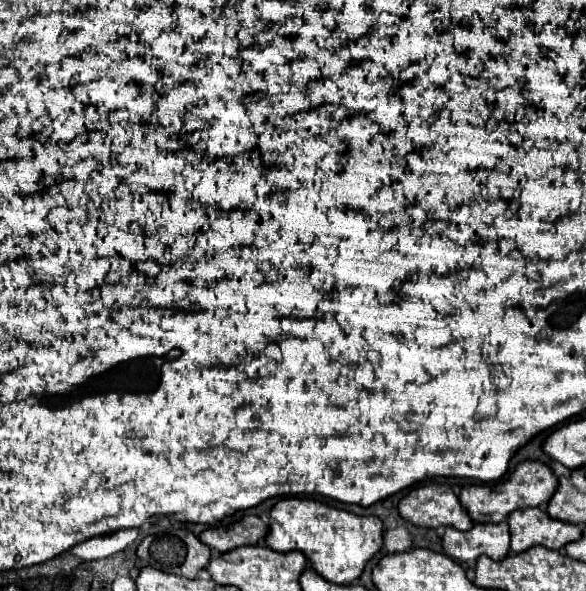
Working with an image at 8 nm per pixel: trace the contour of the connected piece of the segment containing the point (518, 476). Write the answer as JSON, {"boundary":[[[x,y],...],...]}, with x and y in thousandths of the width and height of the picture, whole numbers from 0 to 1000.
{"boundary":[[[901,777],[884,783],[877,800],[870,800],[863,814],[846,814],[829,821],[795,821],[785,827],[782,841],[809,885],[853,885],[881,861],[901,861],[901,858],[918,858],[925,851],[935,851],[949,821],[952,810],[935,787]]]}

